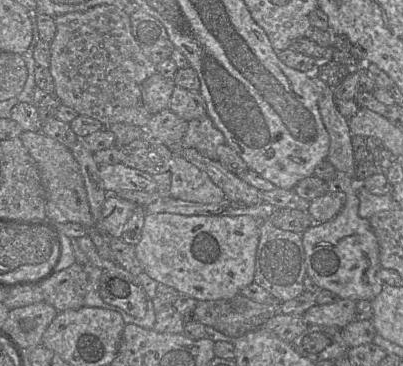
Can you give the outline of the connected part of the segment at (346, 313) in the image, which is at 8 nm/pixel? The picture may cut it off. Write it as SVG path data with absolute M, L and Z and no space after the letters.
M340 299L332 304L311 307L303 314L303 321L308 325L336 326L344 328L355 320L357 300Z

